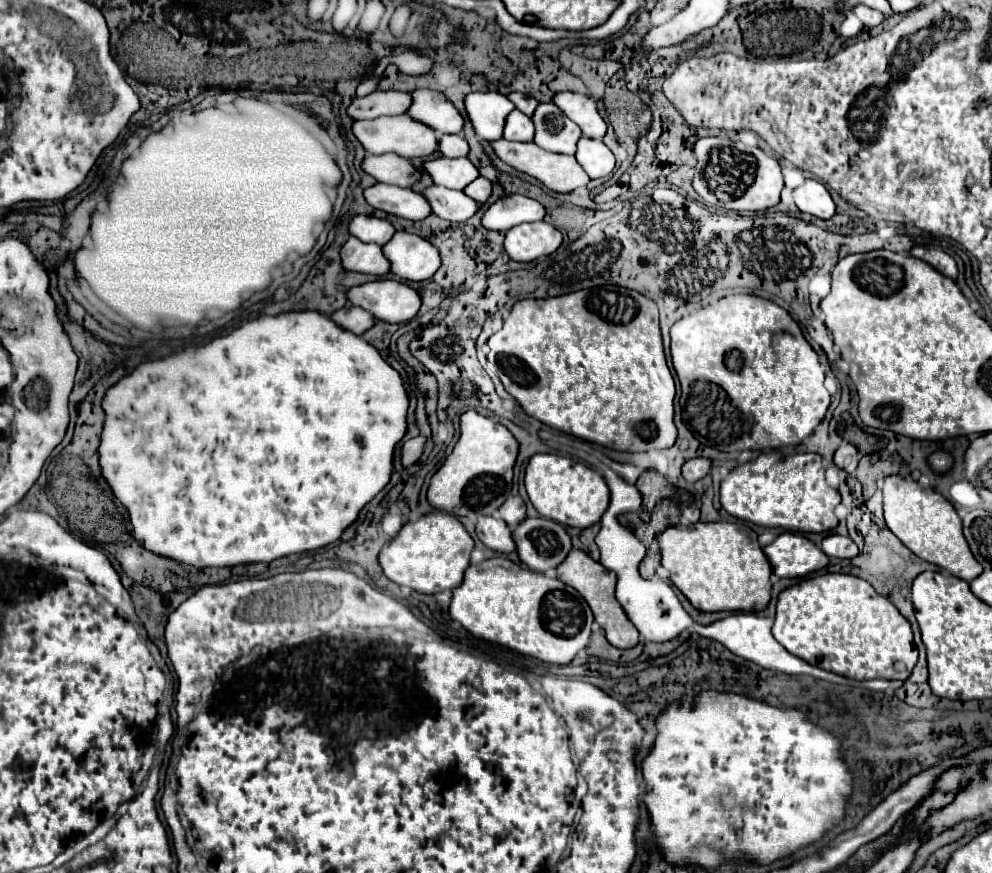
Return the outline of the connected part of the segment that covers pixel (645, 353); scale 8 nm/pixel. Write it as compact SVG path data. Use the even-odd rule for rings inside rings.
M601 286L557 298L515 302L503 328L489 338L489 348L489 364L505 390L535 420L619 452L663 450L675 444L675 384L665 362L657 304L643 294L621 286Z

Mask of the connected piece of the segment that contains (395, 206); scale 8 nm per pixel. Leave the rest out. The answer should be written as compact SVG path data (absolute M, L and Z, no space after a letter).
M375 184L367 188L365 200L377 210L407 220L423 220L431 214L429 200L423 194L391 184Z

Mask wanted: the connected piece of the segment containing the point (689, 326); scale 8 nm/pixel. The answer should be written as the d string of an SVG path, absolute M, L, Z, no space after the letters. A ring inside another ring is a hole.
M725 296L717 304L677 320L671 326L671 358L683 390L683 422L701 444L721 452L797 446L813 432L829 408L829 392L823 386L825 374L799 324L787 310L759 296Z

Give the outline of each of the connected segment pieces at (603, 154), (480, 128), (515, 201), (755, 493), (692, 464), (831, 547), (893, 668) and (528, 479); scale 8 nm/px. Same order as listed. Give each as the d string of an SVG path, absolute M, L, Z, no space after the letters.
M581 138L577 142L575 158L583 166L583 170L589 174L589 178L609 176L615 168L615 156L601 140Z
M471 92L465 98L465 110L475 134L485 142L495 142L503 138L505 120L515 104L499 92Z
M511 194L499 198L483 216L483 226L491 230L509 230L523 222L537 222L545 218L545 208L527 196Z
M767 452L757 460L737 466L721 482L723 508L745 522L767 528L785 528L795 532L829 532L837 526L835 508L841 494L827 486L819 454L781 454Z
M693 458L693 460L687 460L685 466L683 466L683 478L689 484L695 484L697 480L701 480L703 476L709 474L709 468L711 468L711 460L709 458Z
M839 534L825 536L821 548L827 556L835 556L835 558L855 558L859 554L857 544L849 536L839 536Z
M823 574L783 590L773 636L805 662L851 680L907 680L917 664L909 622L867 580L851 574Z
M535 454L525 468L525 488L537 512L563 526L589 528L597 524L609 506L605 478L593 468L557 454Z

